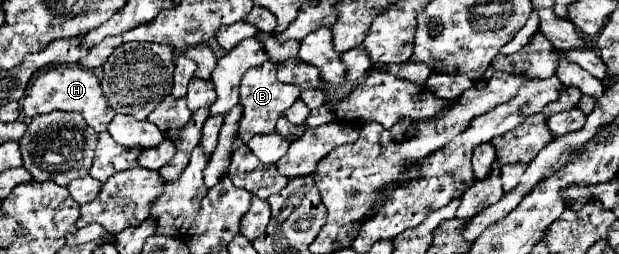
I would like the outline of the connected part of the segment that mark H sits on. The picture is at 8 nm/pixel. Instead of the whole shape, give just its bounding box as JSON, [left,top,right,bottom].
[22,64,114,132]

